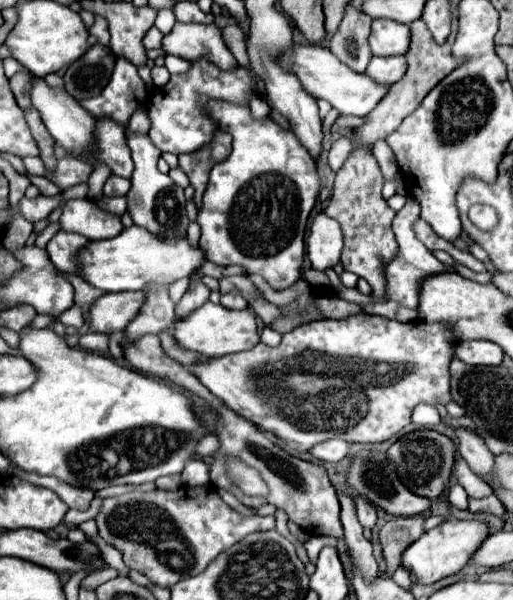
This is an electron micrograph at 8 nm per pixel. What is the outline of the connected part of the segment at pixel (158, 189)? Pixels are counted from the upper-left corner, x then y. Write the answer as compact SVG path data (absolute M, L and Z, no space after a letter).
M128 133L128 147L132 151L132 161L134 161L134 173L132 173L132 189L126 195L128 197L128 213L132 215L134 223L148 229L150 233L158 237L180 237L186 233L188 227L188 217L186 217L186 199L184 199L184 189L176 187L174 181L160 173L156 167L158 157L162 151L150 141L146 133Z

